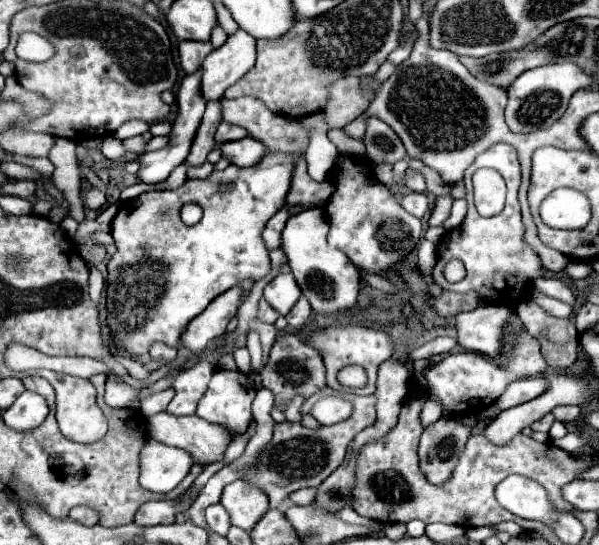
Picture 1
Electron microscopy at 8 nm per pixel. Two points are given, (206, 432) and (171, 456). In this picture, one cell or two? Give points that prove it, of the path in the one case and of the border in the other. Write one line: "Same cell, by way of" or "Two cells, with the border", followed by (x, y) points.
Two cells, with the border (148, 433), (151, 434), (154, 438), (157, 438), (161, 443), (164, 443), (165, 445), (181, 448), (189, 452), (193, 456), (194, 463)

